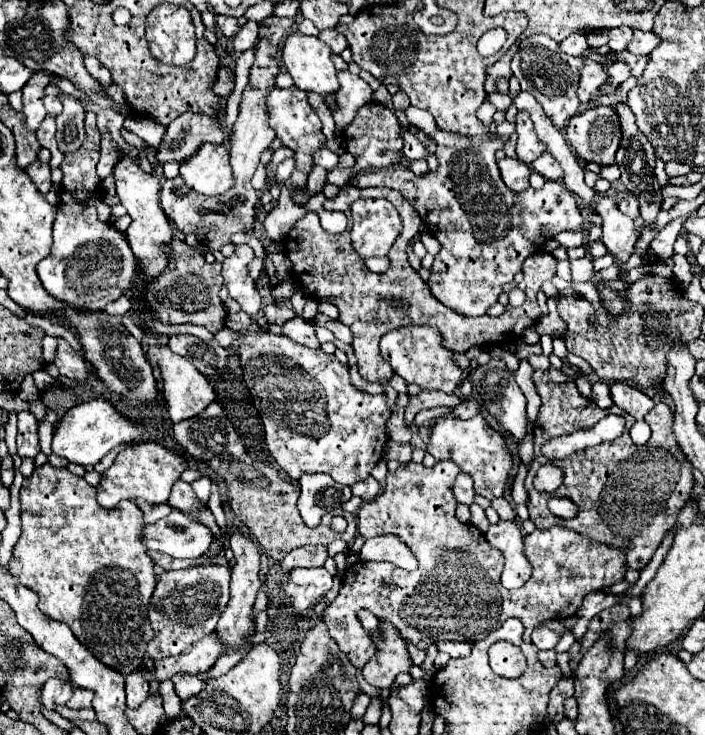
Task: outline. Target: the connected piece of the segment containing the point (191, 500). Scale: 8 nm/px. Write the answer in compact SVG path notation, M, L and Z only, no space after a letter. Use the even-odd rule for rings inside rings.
M180 481L180 483L176 483L176 485L172 487L172 495L170 495L168 503L170 503L170 507L182 509L184 513L192 515L192 517L194 517L196 521L200 521L202 525L210 527L212 533L216 536L222 533L216 523L216 519L214 519L214 515L212 515L212 511L210 511L206 505L200 503L200 499L196 497L196 493L192 491L192 487L190 487L186 481Z

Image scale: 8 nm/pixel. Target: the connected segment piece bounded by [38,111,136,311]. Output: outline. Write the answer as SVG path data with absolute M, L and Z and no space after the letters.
M92 111L86 112L85 131L86 139L82 147L74 153L68 153L60 165L64 171L60 195L62 205L58 205L58 217L54 221L52 249L38 263L38 277L44 289L62 303L102 311L110 301L116 301L132 287L136 257L126 237L118 233L114 225L100 221L98 213L82 213L100 189L100 177L96 173L96 163L100 157L100 131Z

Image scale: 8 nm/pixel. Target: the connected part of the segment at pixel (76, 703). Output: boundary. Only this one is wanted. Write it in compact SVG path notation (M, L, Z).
M74 689L74 695L72 699L66 703L70 709L84 709L84 707L92 707L92 693L86 691L86 689Z

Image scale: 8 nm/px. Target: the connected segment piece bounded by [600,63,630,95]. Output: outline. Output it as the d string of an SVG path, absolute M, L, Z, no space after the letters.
M614 63L606 69L606 75L608 75L608 81L600 87L600 93L602 95L612 95L614 89L630 77L630 69L628 69L626 63Z

